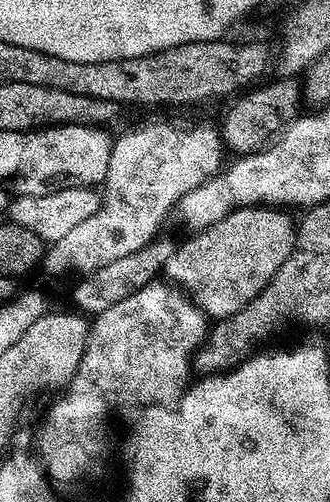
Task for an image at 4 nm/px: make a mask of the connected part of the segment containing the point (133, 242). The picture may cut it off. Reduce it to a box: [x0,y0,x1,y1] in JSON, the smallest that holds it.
[45,122,225,275]

